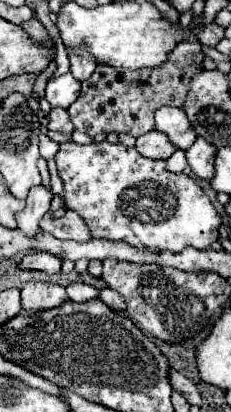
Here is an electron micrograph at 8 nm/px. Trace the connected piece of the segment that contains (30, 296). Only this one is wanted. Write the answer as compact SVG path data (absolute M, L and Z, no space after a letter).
M29 282L21 290L21 308L27 312L43 312L69 302L67 292L59 284Z

